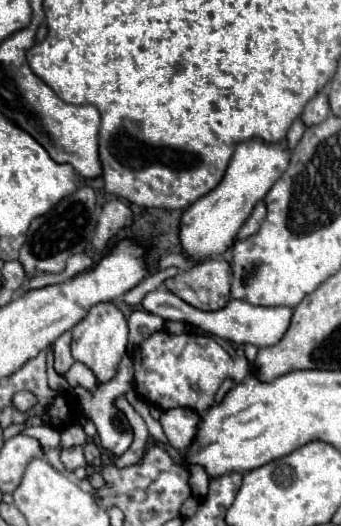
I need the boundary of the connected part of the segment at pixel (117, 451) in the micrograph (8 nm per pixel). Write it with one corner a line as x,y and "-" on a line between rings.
128,355
122,357
120,365
118,365
118,373
114,379
110,379
108,383
100,383
94,391
88,391
88,389
82,389
82,387
76,387
72,393
74,397
78,399
78,405
80,409
84,411
86,417
90,417
98,429
98,435
100,435
100,443
104,449
112,451
116,457
120,457
130,445
132,445
132,427
128,423
128,419
124,417
124,413
120,413
118,409
114,409
112,401
124,393
128,393
130,389
134,389
134,371
132,371
132,359

